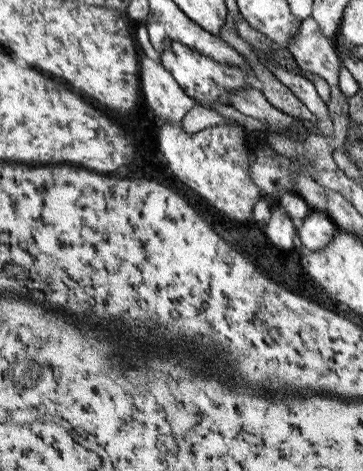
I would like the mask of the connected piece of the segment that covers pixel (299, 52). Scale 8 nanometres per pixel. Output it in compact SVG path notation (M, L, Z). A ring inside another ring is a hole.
M312 16L302 21L299 32L289 41L288 47L300 69L317 74L329 83L332 97L344 96L339 88L338 72L343 64L336 42L324 35Z

